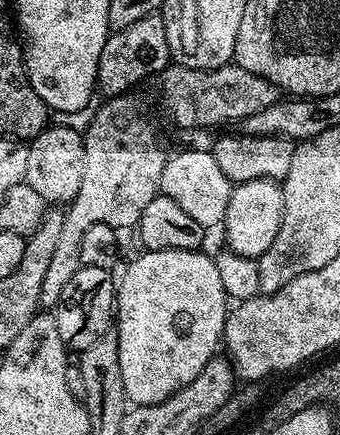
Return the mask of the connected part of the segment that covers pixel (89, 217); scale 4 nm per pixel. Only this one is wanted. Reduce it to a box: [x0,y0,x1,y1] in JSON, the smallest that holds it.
[42,93,169,308]

